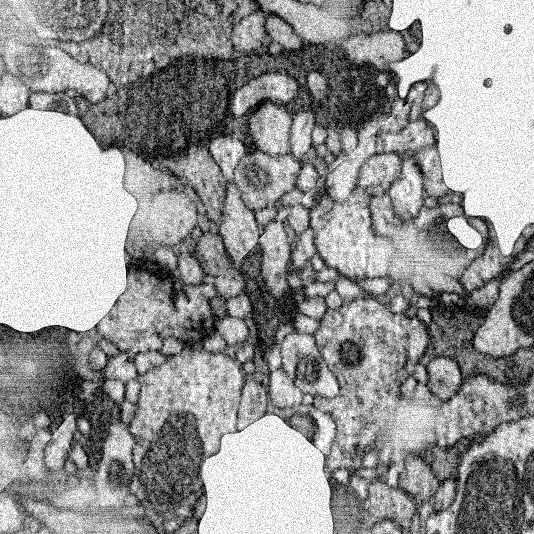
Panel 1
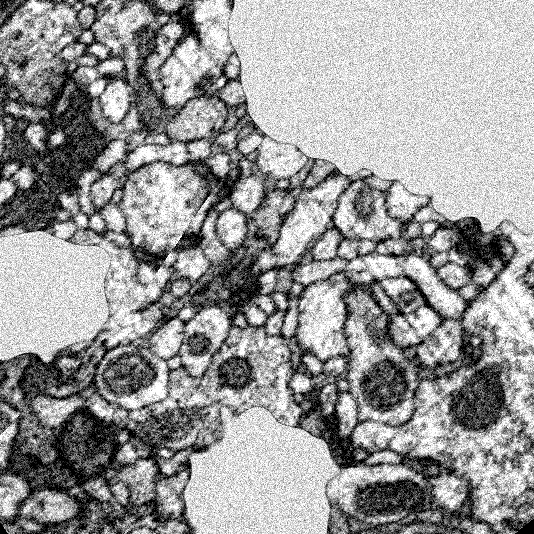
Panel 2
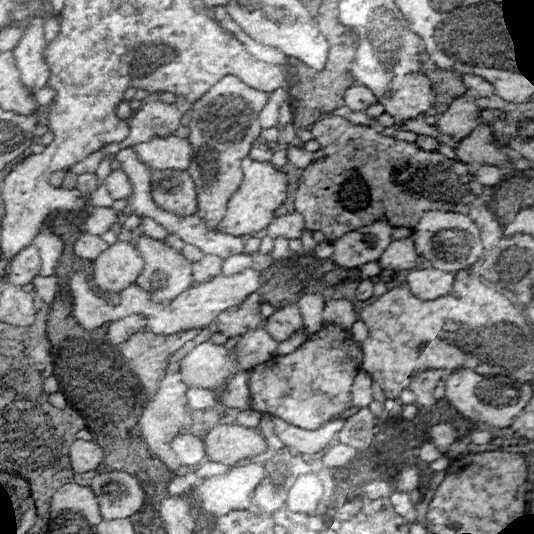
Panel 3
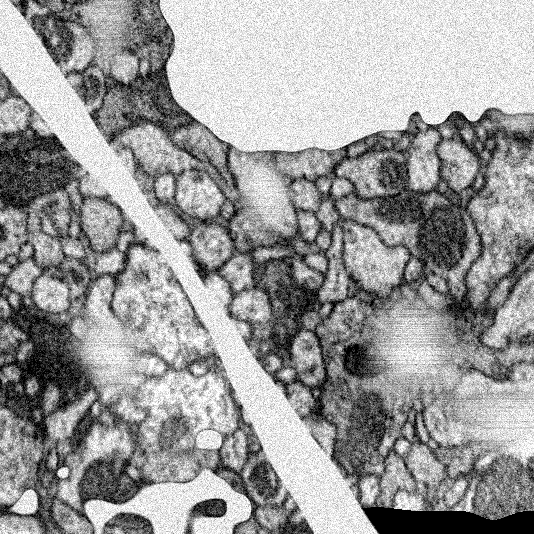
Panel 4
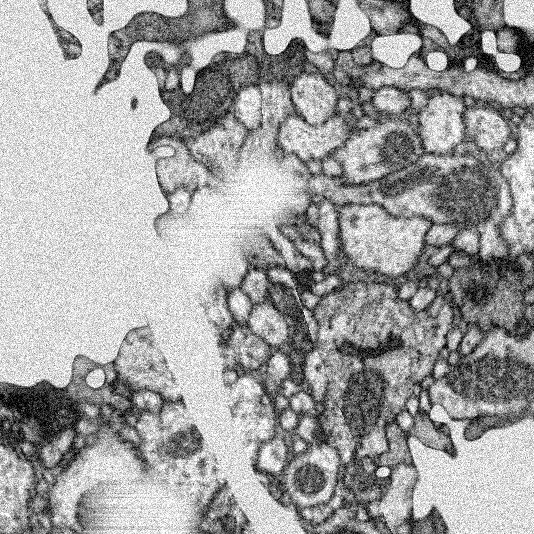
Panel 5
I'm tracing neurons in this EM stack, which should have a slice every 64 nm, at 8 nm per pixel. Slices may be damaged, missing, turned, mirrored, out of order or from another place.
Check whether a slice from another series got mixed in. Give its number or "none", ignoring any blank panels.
none

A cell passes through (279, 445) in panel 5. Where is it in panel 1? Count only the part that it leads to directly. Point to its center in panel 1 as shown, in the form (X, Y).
(251, 415)

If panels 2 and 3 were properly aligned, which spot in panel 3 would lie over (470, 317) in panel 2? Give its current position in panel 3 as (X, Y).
(118, 135)

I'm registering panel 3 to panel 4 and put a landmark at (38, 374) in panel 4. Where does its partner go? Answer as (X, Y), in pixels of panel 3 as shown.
(400, 470)

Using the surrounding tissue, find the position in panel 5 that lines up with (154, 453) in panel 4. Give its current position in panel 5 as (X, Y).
(158, 474)

